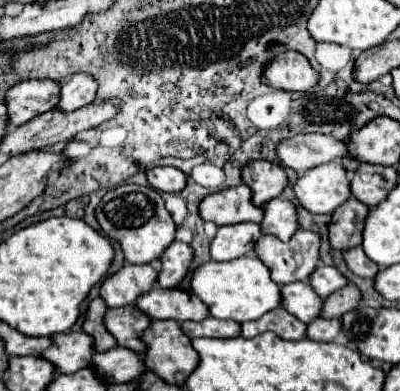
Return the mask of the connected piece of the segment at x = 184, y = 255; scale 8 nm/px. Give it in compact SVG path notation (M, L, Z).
M173 242L169 250L163 252L161 262L161 272L157 276L157 282L161 288L175 288L187 274L189 262L193 258L193 250L189 244L183 242Z

